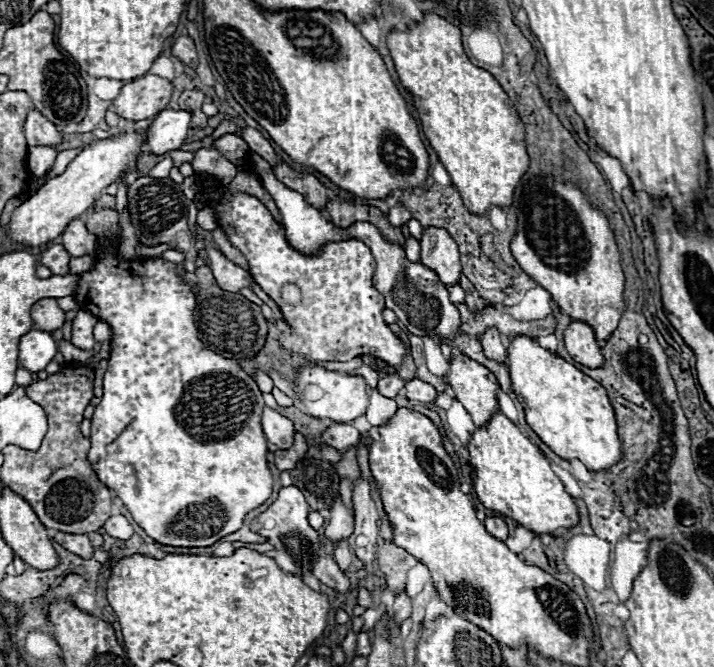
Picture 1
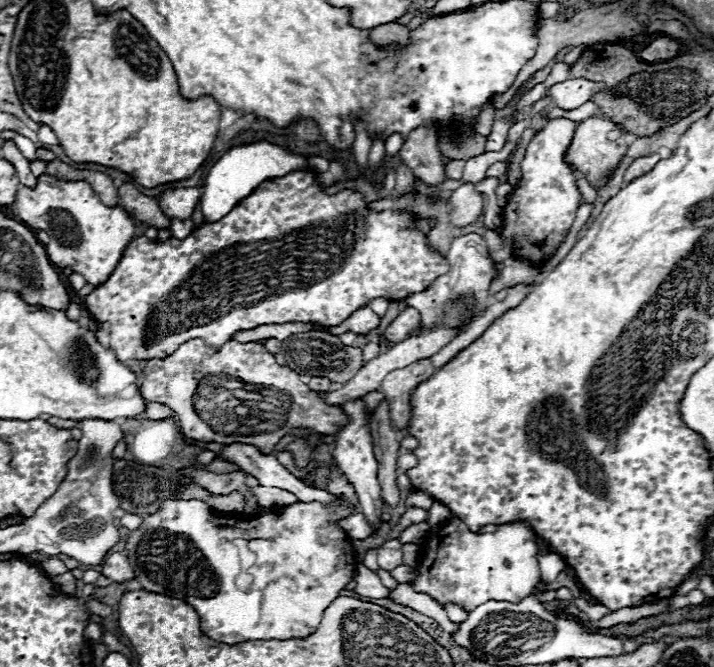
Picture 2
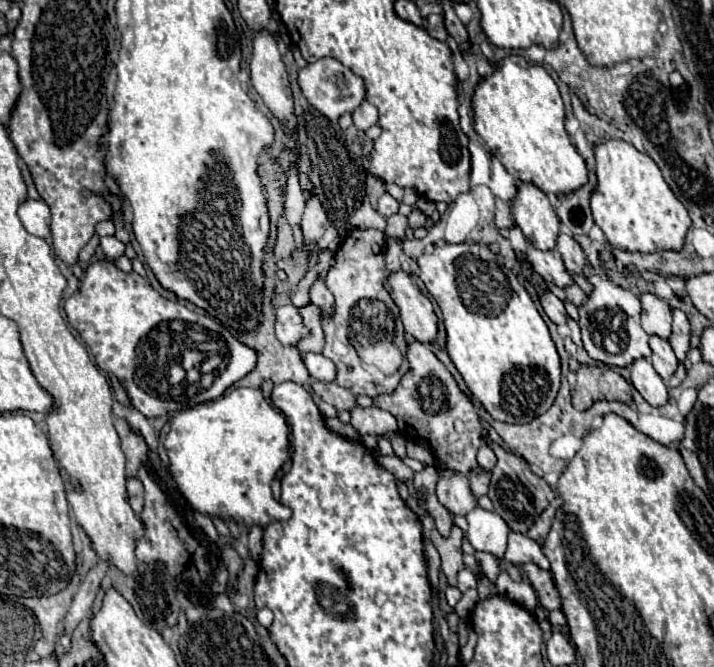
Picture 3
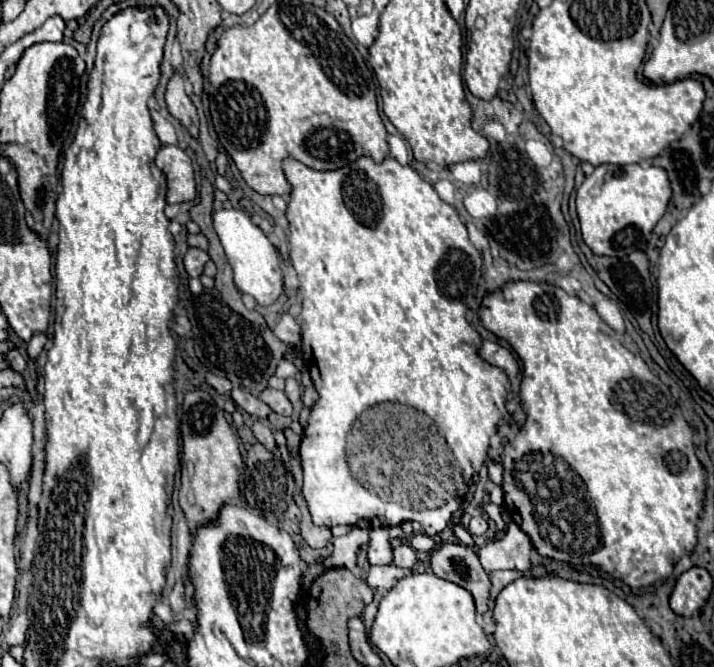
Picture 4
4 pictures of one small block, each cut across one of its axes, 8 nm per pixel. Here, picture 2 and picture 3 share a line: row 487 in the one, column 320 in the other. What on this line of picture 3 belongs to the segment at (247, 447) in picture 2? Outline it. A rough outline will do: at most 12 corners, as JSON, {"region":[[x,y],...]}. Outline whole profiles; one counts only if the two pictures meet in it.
{"region":[[326,274],[318,276],[310,288],[310,302],[320,312],[330,312],[334,296],[326,288]]}

